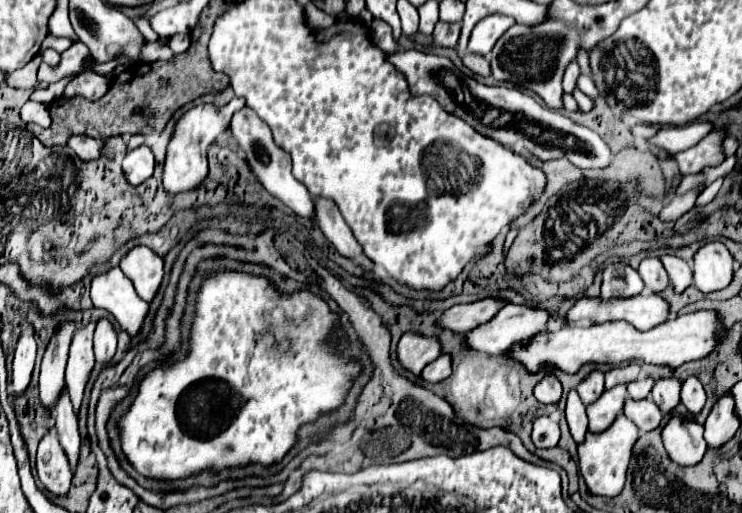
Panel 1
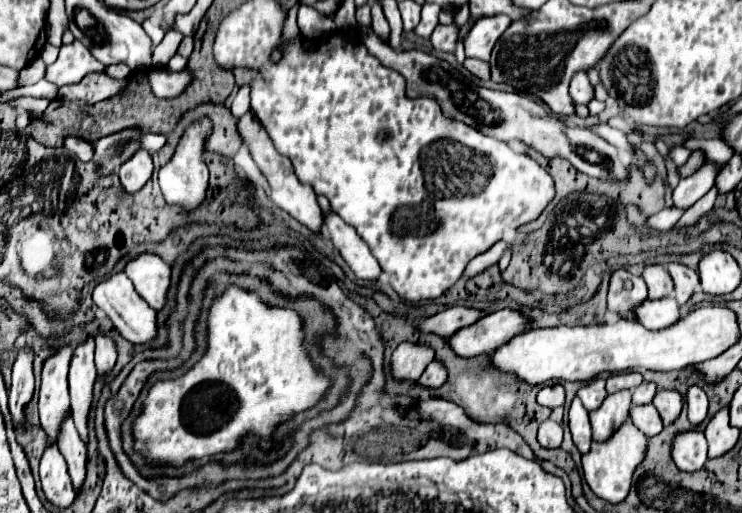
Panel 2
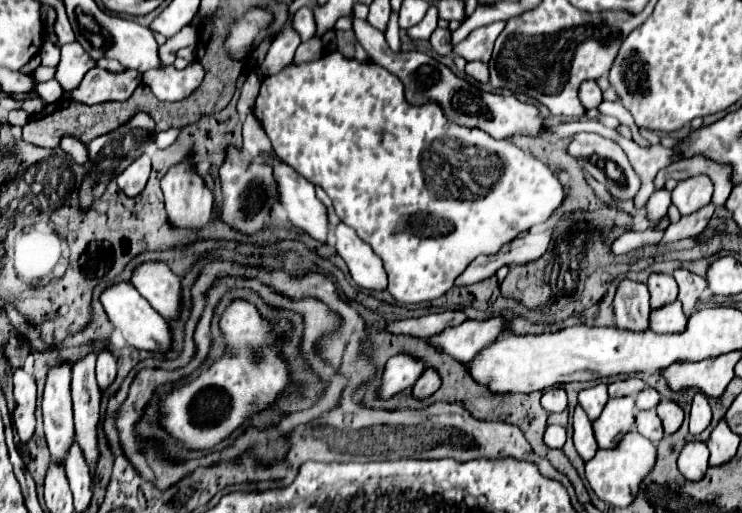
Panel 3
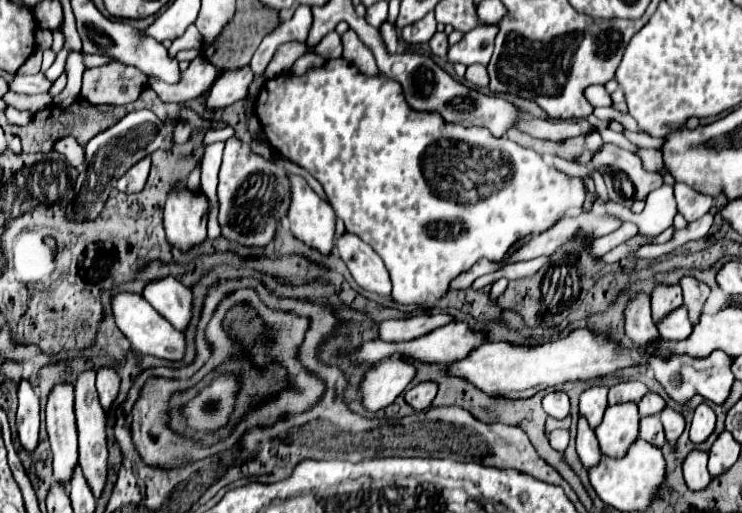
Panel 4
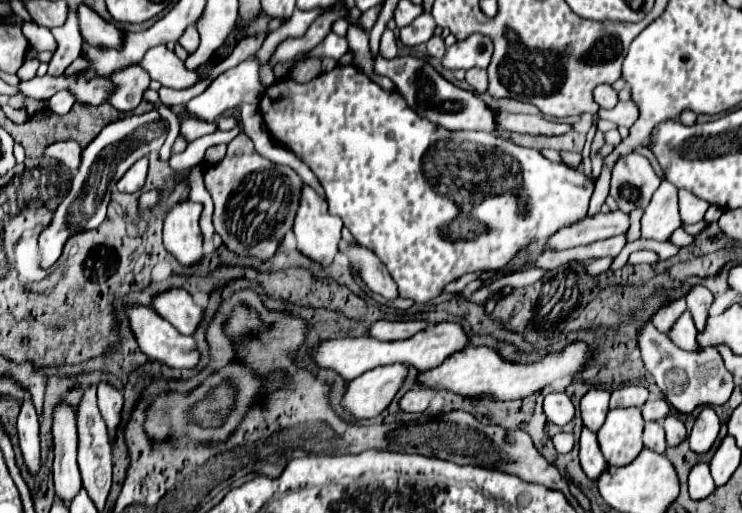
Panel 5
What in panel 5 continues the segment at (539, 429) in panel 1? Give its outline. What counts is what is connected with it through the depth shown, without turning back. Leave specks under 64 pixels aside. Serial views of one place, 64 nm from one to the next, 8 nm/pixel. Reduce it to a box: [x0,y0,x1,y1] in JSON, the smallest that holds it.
[552,432,574,454]

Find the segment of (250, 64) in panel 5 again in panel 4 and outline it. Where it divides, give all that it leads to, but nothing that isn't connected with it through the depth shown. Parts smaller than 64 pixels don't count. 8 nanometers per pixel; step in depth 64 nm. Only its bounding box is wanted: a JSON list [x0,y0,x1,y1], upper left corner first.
[206,66,252,110]

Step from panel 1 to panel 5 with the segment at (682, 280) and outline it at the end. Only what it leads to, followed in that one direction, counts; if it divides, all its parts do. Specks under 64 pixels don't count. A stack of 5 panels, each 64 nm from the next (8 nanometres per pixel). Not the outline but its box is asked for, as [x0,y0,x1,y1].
[686,284,712,330]

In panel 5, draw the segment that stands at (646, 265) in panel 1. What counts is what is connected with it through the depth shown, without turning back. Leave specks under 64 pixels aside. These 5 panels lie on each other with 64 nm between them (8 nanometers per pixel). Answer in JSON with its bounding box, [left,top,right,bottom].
[652,296,686,332]

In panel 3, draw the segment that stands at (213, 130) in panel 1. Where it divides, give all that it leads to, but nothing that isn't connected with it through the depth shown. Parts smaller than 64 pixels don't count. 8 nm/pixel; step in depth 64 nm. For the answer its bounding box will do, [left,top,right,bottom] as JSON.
[160,158,212,228]

